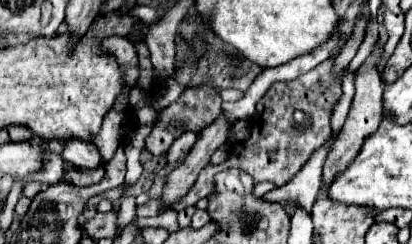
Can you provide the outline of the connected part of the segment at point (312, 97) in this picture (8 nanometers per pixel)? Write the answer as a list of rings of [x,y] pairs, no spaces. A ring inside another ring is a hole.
[[[327,58],[325,62],[321,62],[319,66],[315,66],[313,70],[309,70],[307,74],[301,74],[299,78],[295,78],[291,82],[273,84],[267,90],[267,94],[257,102],[257,112],[249,120],[251,136],[247,138],[247,142],[243,142],[241,154],[237,154],[237,158],[225,160],[219,166],[207,164],[201,170],[201,174],[197,176],[195,186],[189,188],[189,194],[181,196],[179,202],[173,204],[173,210],[179,212],[179,210],[199,202],[201,198],[211,196],[215,190],[215,174],[221,170],[227,170],[227,168],[239,168],[239,170],[247,172],[255,182],[273,182],[277,186],[283,186],[293,174],[297,174],[297,170],[305,164],[305,158],[309,158],[309,154],[313,150],[317,150],[317,146],[323,146],[331,134],[331,114],[341,96],[341,80],[347,72],[347,68],[343,68],[335,78],[331,78],[333,64],[335,64],[335,58]],[[297,108],[305,110],[313,116],[313,126],[309,132],[299,134],[293,130],[291,114]]]

